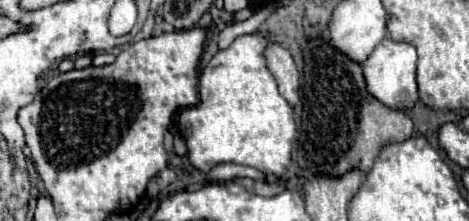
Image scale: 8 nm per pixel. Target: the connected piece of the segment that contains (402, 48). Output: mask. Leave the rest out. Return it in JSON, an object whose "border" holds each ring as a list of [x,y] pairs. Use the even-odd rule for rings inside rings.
{"border":[[[382,40],[374,52],[364,62],[366,88],[374,94],[382,104],[390,108],[406,110],[418,102],[418,86],[416,86],[416,48],[410,42]]]}

